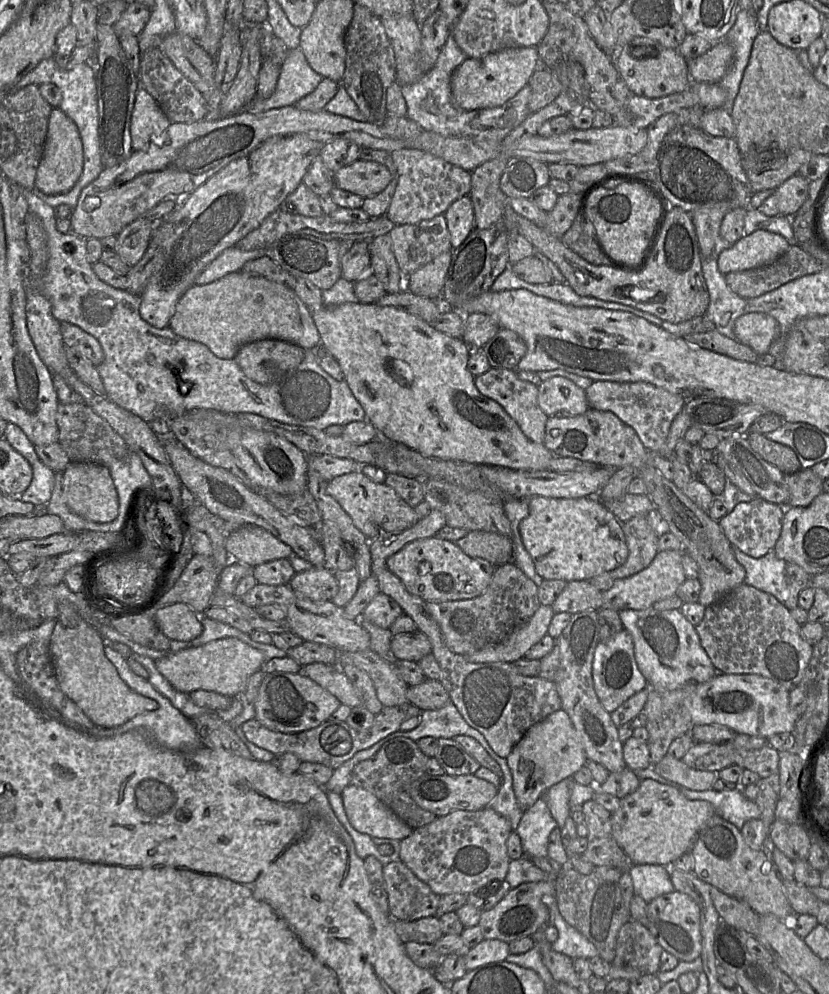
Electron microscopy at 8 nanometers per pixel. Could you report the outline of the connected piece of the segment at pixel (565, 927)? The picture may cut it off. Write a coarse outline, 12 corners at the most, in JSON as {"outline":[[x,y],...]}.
{"outline":[[550,903],[558,931],[552,949],[572,959],[599,956],[596,947]]}

